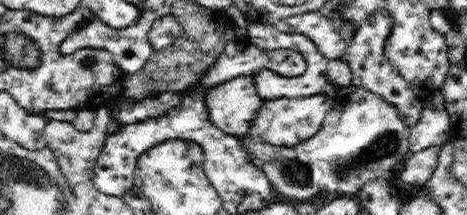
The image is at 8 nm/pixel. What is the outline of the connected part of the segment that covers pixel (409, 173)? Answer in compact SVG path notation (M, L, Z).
M435 145L429 147L427 152L421 150L421 152L412 154L404 163L399 176L400 179L414 186L427 182L435 170L437 162L439 162L439 150L441 147Z

